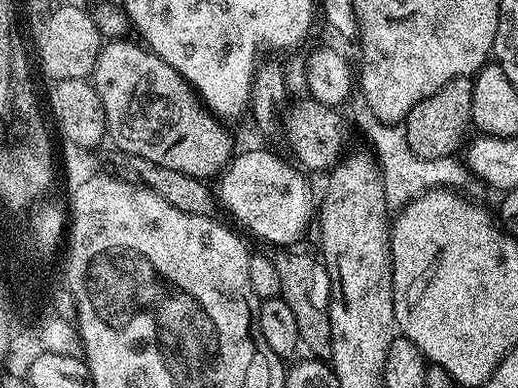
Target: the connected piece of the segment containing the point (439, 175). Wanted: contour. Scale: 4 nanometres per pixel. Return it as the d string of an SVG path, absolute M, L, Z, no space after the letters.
M371 119L366 128L366 136L370 139L369 147L376 157L378 166L382 170L382 181L386 187L387 201L402 200L409 202L415 196L421 196L423 192L429 192L431 188L443 186L458 186L454 184L466 184L472 180L471 173L461 159L449 156L448 158L420 158L408 146L405 127L397 124L381 124L379 120Z

